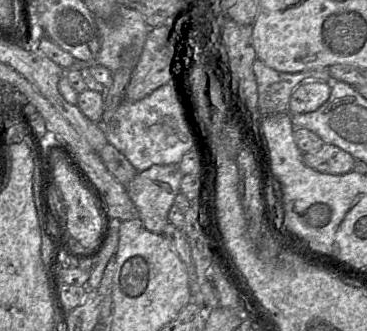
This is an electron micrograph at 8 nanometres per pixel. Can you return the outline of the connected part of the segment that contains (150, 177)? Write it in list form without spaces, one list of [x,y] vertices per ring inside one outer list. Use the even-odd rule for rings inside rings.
[[[179,164],[154,165],[139,172],[126,185],[126,191],[139,212],[139,219],[150,232],[163,234],[183,176]]]

